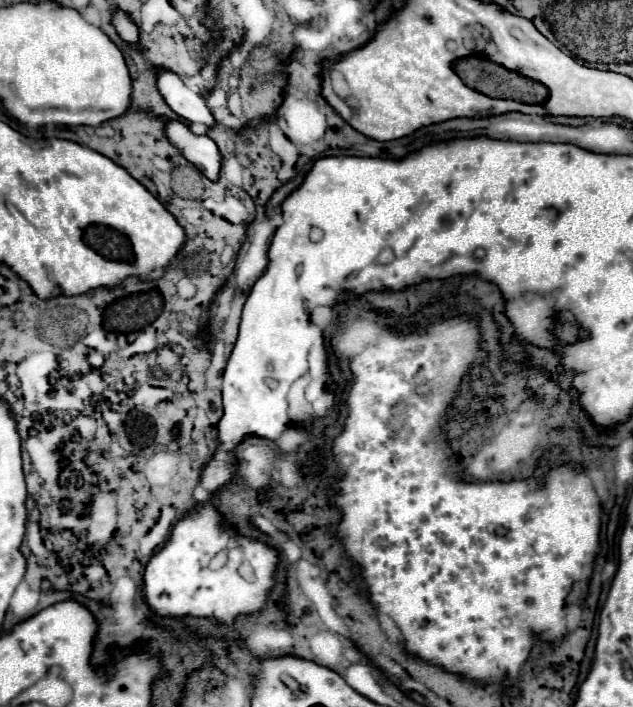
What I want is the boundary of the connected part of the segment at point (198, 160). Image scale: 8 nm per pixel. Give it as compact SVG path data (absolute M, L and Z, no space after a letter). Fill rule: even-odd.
M182 121L166 125L166 137L182 151L182 155L202 171L210 181L218 181L222 167L222 153L208 135L196 135Z

